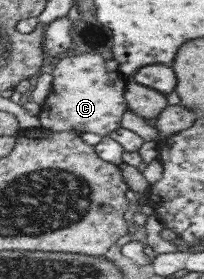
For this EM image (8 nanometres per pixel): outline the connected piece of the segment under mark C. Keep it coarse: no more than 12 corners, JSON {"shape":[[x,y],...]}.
{"shape":[[91,53],[55,59],[40,128],[121,126],[127,80]]}

